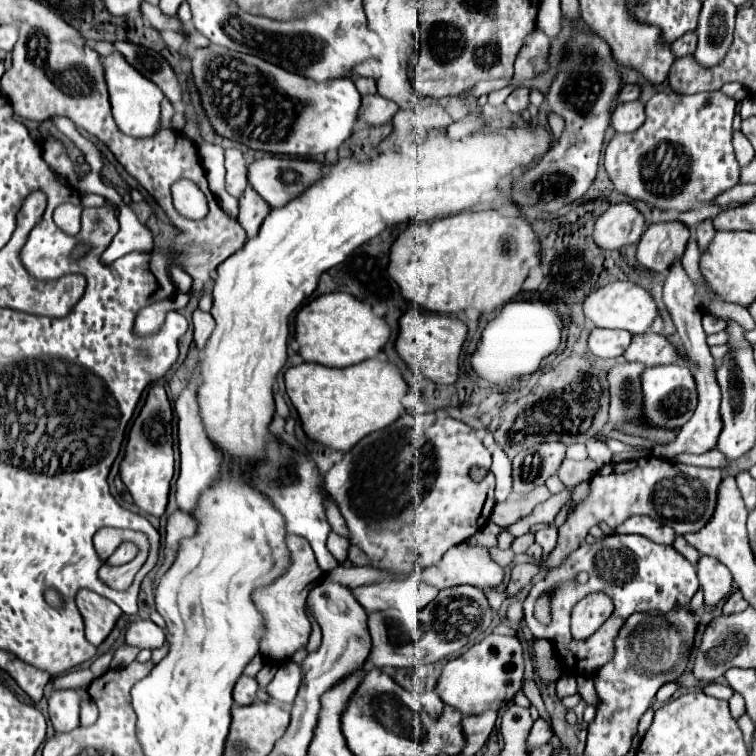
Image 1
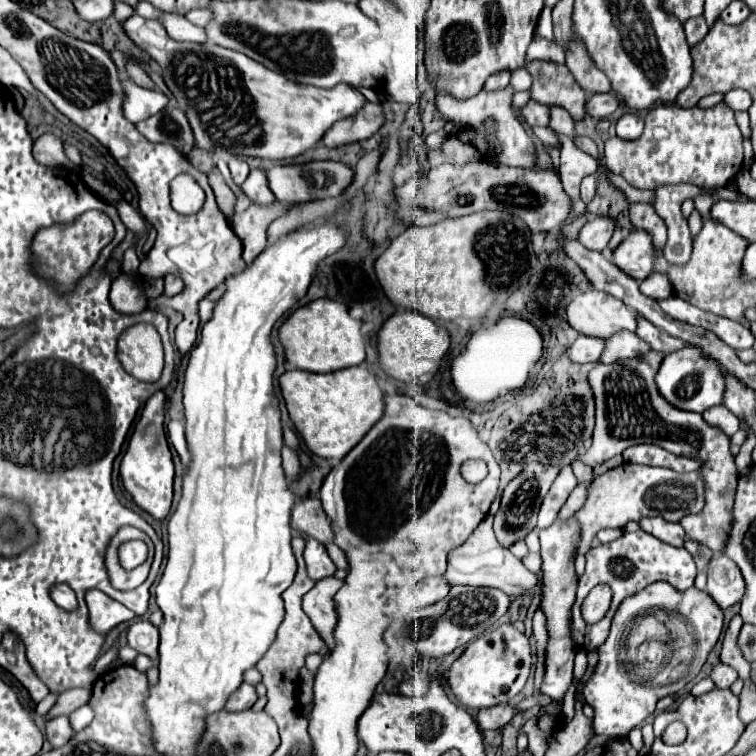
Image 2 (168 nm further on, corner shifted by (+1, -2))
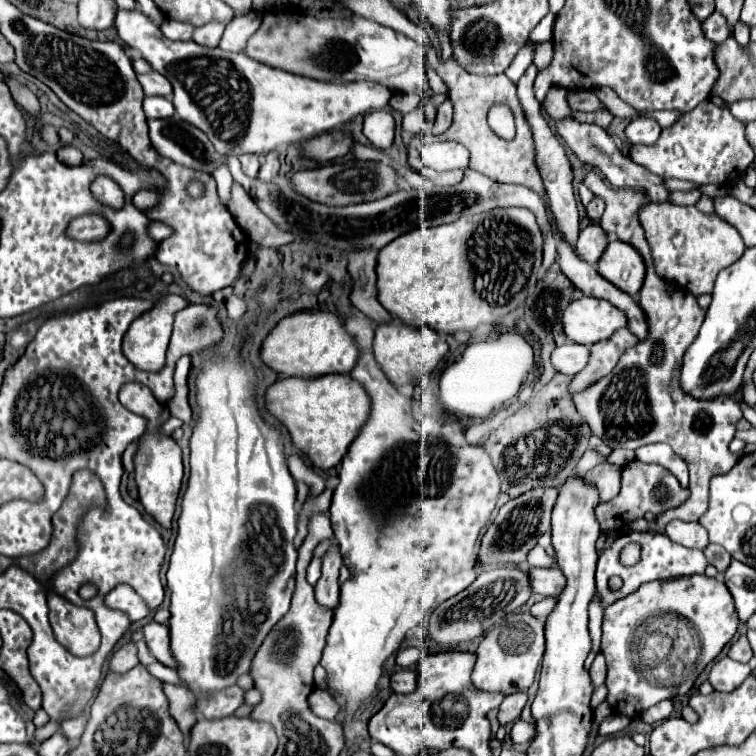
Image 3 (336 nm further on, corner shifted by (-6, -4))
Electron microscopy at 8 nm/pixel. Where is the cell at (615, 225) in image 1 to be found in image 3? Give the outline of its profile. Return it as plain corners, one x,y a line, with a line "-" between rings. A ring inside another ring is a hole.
586,225
578,233
578,241
576,241
574,249
580,259
584,259
588,263
598,263
606,245
608,245
608,235
604,231
600,231
600,225

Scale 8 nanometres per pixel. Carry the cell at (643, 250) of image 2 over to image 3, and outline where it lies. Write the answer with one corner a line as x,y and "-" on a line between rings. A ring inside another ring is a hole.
614,239
608,243
598,261
598,273
606,277
606,281
634,297
642,289
646,265
640,253
632,249
632,245

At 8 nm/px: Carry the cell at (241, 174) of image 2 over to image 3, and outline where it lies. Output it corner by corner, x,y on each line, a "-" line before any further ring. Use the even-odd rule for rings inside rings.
240,155
240,163
244,173
248,173
248,177
256,177
258,169
260,169
260,161
258,155

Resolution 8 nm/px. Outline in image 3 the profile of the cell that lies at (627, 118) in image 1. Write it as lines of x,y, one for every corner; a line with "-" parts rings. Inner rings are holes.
638,117
638,119
632,119
624,131
626,139
632,143
632,145
654,145
658,141
662,133
662,127
650,119
650,117

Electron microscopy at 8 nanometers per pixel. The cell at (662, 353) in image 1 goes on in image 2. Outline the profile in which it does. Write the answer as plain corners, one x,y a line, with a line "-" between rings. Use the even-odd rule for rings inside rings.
619,331
617,335
609,337
605,341
605,345
607,347
605,347
605,355
601,357
601,363
633,359
633,357
639,357
639,355
645,355
651,351
651,347
631,331

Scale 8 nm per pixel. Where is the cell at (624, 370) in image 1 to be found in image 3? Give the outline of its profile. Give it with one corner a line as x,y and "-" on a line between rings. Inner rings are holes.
596,171
586,173
584,185
606,203
600,227
608,235
614,233
620,241
636,247
636,251
646,263
646,277
638,293
638,305
646,315
648,335
644,341
638,341
632,349
624,351
616,369
608,377
604,377
604,381
598,381
596,385
584,389
584,393
578,393
574,397
574,405
582,415
584,423
590,427
590,431
612,449
638,449
648,443
668,443
674,453
688,463
690,497
686,499
686,503
656,515
654,521
642,517
628,525
630,531
664,533
664,527
672,519
698,521
700,515
704,515
708,509
708,479
716,473
726,473
740,459
738,455
730,453
728,443
734,439
736,423
742,417
742,385
736,395
720,395
714,399
696,399
684,393
680,385
682,359
700,331
706,309
698,305
692,293
668,291
664,279
656,275
650,245
638,221
638,211
646,203
650,203
650,197
644,191
606,187
606,183
596,175

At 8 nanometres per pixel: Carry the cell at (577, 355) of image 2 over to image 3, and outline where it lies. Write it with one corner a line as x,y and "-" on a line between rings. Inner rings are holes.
564,343
552,351
550,361
558,373
576,375
588,363
588,347
576,343

